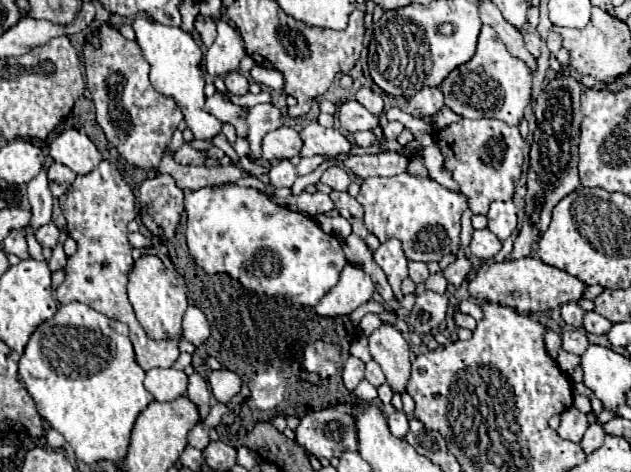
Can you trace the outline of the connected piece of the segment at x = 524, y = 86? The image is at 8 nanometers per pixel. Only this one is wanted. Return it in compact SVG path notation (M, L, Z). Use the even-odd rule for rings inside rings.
M484 24L478 36L476 54L452 70L440 84L440 90L444 94L444 106L462 118L496 118L510 126L518 126L524 118L526 106L532 102L532 74L522 60L514 58L508 52L504 42L496 38L494 30ZM488 78L492 82L488 82Z

